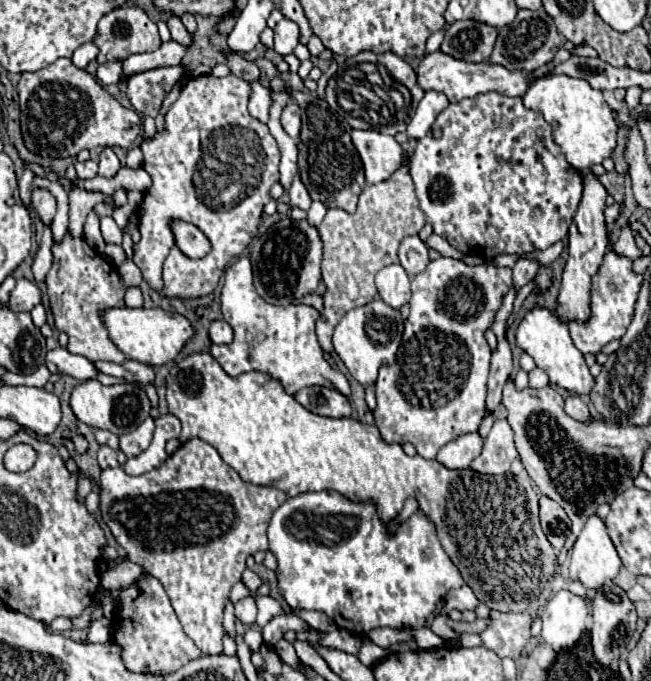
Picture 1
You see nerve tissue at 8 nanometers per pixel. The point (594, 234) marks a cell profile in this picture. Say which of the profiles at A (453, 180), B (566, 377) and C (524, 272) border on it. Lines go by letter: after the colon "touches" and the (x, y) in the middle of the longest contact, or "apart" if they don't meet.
A: touches (577, 206)
B: touches (560, 317)
C: apart

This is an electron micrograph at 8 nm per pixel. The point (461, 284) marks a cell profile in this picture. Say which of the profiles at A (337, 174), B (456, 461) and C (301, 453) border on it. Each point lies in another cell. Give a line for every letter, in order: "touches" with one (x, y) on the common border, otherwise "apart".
A: apart
B: touches (453, 439)
C: touches (383, 440)

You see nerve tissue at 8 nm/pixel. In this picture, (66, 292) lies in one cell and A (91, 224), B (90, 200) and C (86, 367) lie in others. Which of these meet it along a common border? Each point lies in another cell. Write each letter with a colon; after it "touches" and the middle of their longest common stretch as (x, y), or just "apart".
A: touches (91, 246)
B: touches (73, 236)
C: touches (80, 354)

